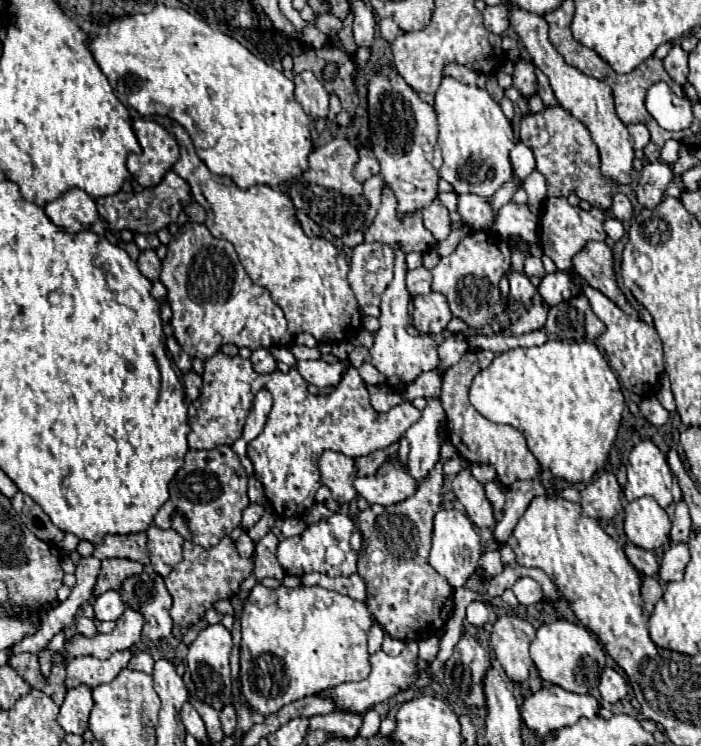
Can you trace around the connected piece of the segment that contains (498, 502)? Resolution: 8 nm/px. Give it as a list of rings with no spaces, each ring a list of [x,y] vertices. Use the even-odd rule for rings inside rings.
[[[491,481],[485,485],[485,493],[487,493],[487,499],[491,501],[493,505],[493,511],[495,511],[495,519],[499,521],[501,519],[501,513],[503,513],[503,505],[505,505],[505,493],[501,489],[499,483]]]

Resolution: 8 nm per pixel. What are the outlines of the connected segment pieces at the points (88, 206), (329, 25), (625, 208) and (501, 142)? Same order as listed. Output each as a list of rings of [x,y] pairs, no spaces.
[[[69,189],[59,199],[47,203],[45,213],[57,227],[69,233],[89,229],[99,219],[95,199],[83,189]]]
[[[325,13],[317,18],[317,28],[329,35],[329,37],[335,36],[342,28],[343,22],[331,13]]]
[[[617,193],[617,195],[613,197],[611,213],[613,213],[619,221],[629,221],[631,215],[633,215],[633,205],[631,205],[631,201],[629,201],[623,193]]]
[[[443,77],[435,95],[435,113],[443,151],[439,177],[451,183],[455,193],[463,193],[463,181],[467,181],[471,193],[491,199],[499,187],[513,179],[509,151],[515,145],[515,135],[509,119],[485,89],[457,83],[453,77]]]

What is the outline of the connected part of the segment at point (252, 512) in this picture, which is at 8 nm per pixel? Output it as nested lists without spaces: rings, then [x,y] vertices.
[[[251,503],[251,505],[243,511],[241,527],[243,527],[243,529],[251,529],[251,527],[259,521],[261,515],[263,515],[263,505],[259,505],[259,503]]]

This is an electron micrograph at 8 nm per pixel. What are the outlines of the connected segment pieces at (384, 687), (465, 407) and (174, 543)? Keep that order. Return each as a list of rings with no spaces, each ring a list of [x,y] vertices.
[[[409,641],[406,643],[405,651],[401,651],[399,655],[391,657],[383,651],[377,651],[369,657],[369,663],[371,663],[371,673],[367,679],[359,681],[359,683],[341,683],[337,687],[331,687],[331,689],[325,689],[321,691],[319,695],[323,699],[333,699],[335,707],[341,709],[341,711],[349,711],[349,713],[365,713],[367,709],[371,709],[373,705],[377,703],[383,703],[383,701],[389,701],[397,691],[405,689],[407,685],[411,685],[417,677],[419,677],[419,671],[415,669],[415,663],[418,661],[418,643],[415,641]]]
[[[467,351],[459,363],[449,367],[443,373],[443,391],[441,405],[447,415],[447,435],[451,443],[457,447],[459,455],[469,463],[487,463],[493,465],[501,485],[511,485],[517,479],[535,479],[539,475],[539,463],[533,453],[527,449],[525,437],[511,425],[499,425],[485,419],[471,403],[469,403],[469,387],[477,371],[483,371],[493,361],[493,351]]]
[[[155,525],[147,529],[147,537],[149,537],[147,541],[149,561],[153,563],[153,569],[161,577],[167,577],[173,565],[177,565],[183,559],[181,555],[183,537],[173,529],[159,529]]]

